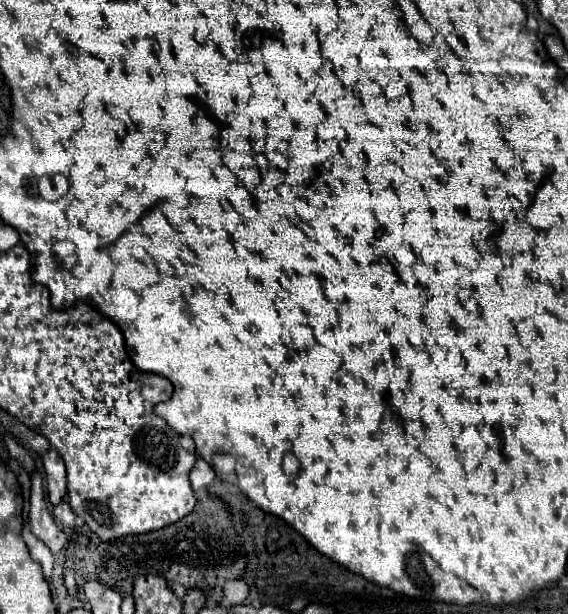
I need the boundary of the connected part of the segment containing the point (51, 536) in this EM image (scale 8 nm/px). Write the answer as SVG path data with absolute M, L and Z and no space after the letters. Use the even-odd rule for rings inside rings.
M32 472L30 476L32 482L32 492L30 492L30 512L28 512L28 522L30 522L30 532L42 540L52 554L60 552L64 548L64 544L68 542L66 534L54 524L48 508L46 508L46 500L44 500L44 490L42 490L42 476L40 472Z

